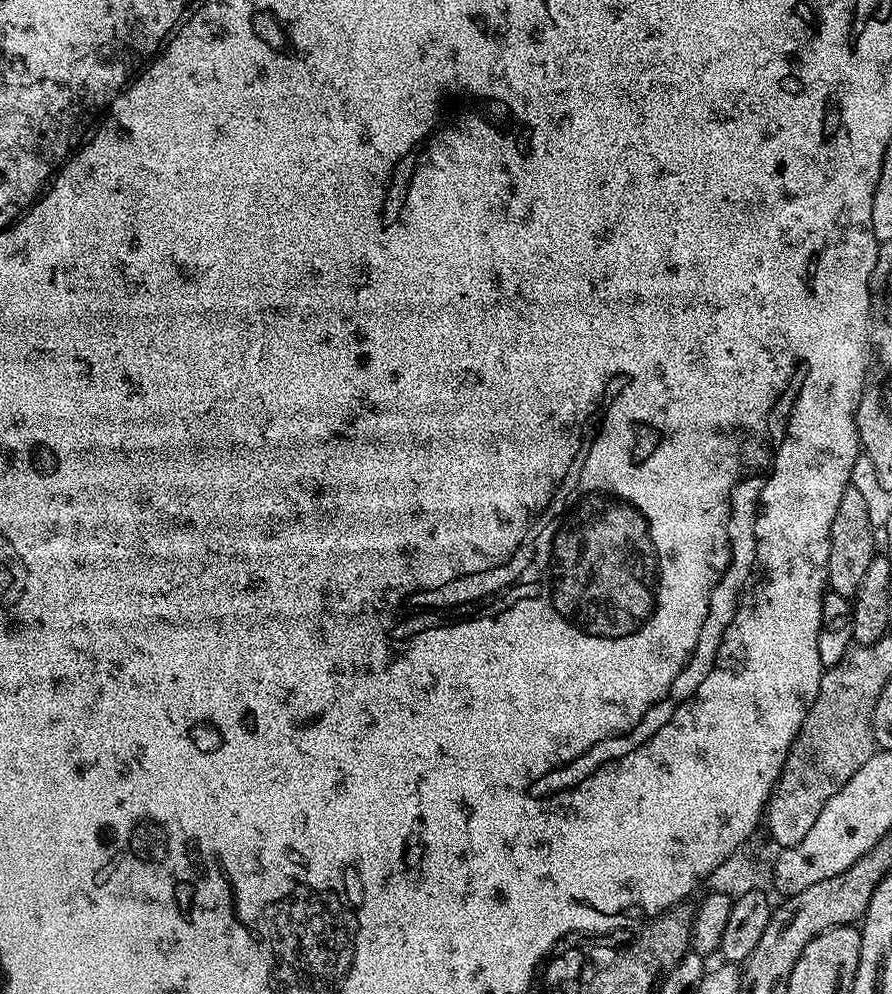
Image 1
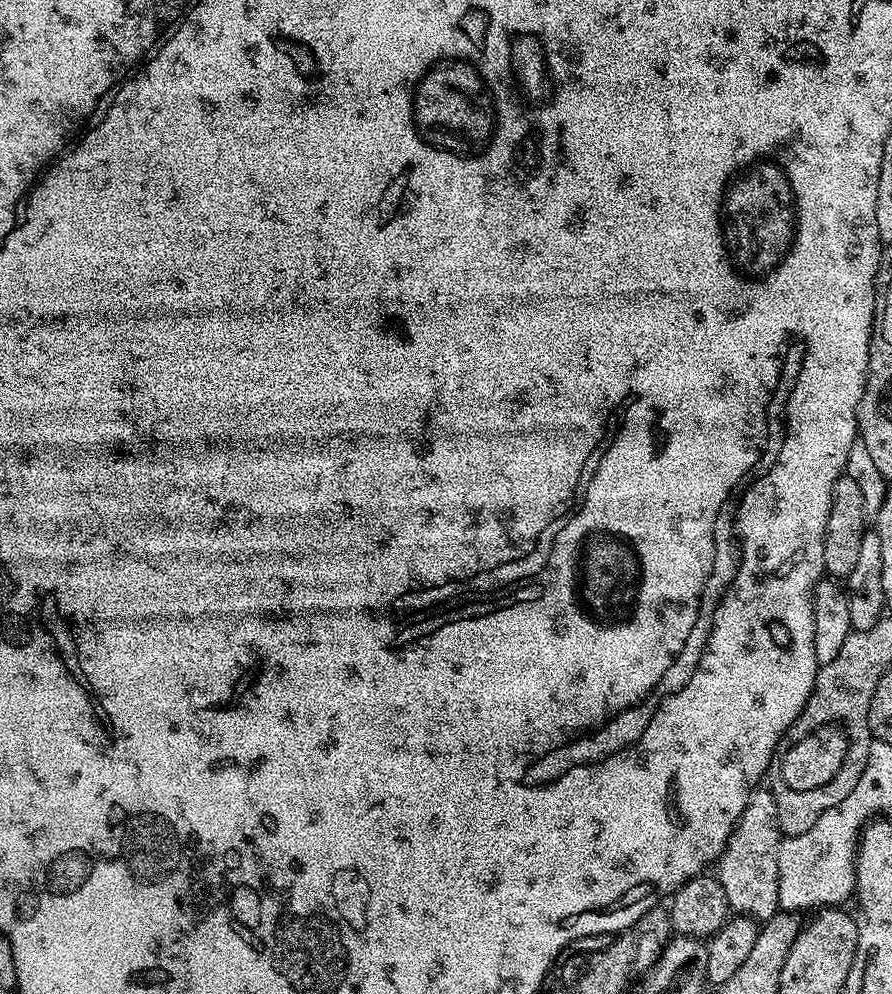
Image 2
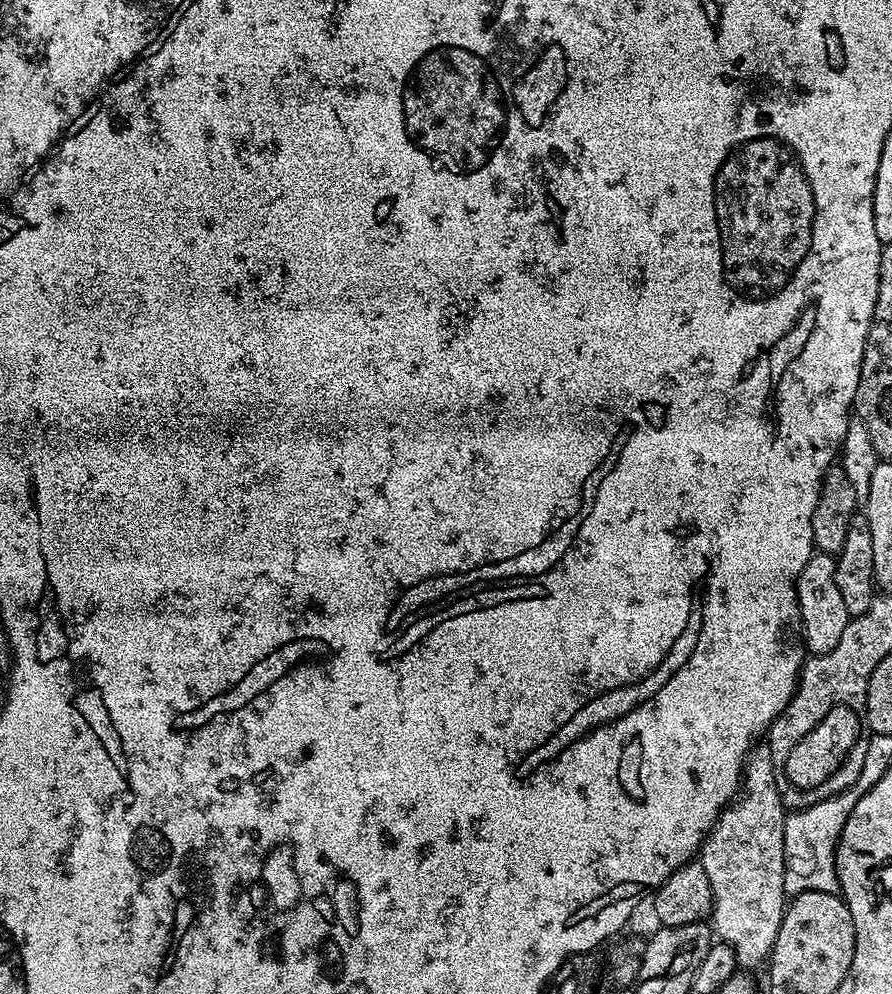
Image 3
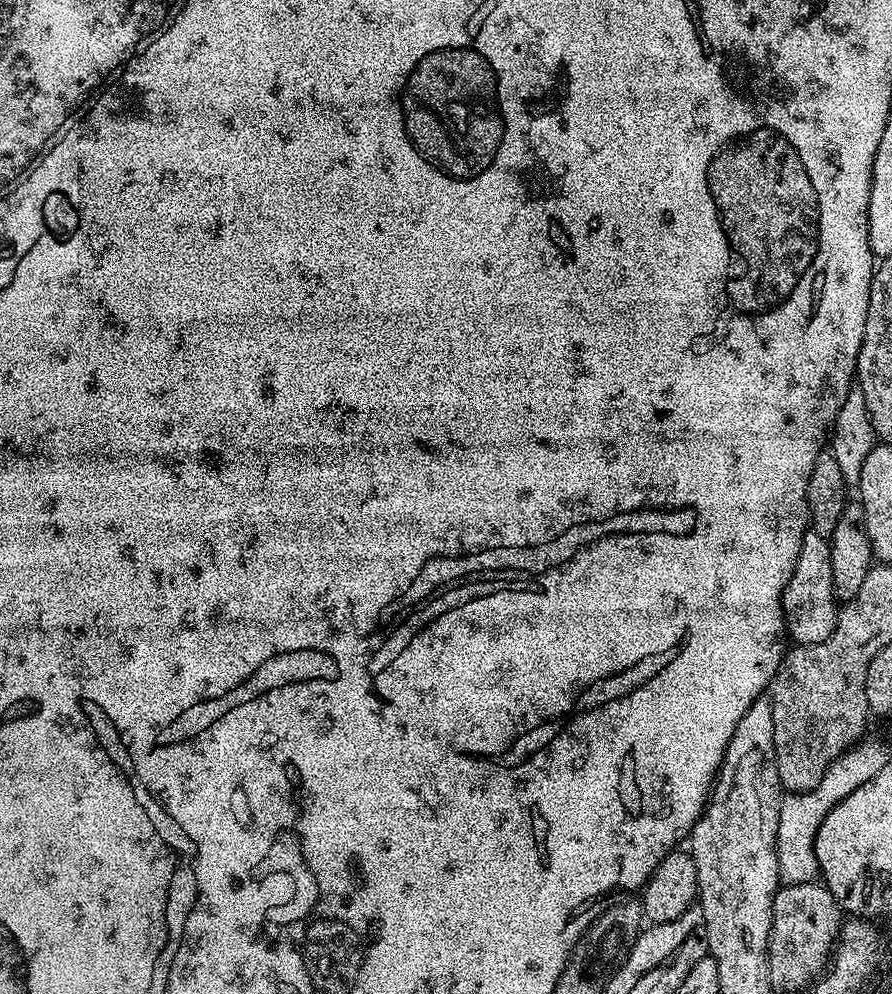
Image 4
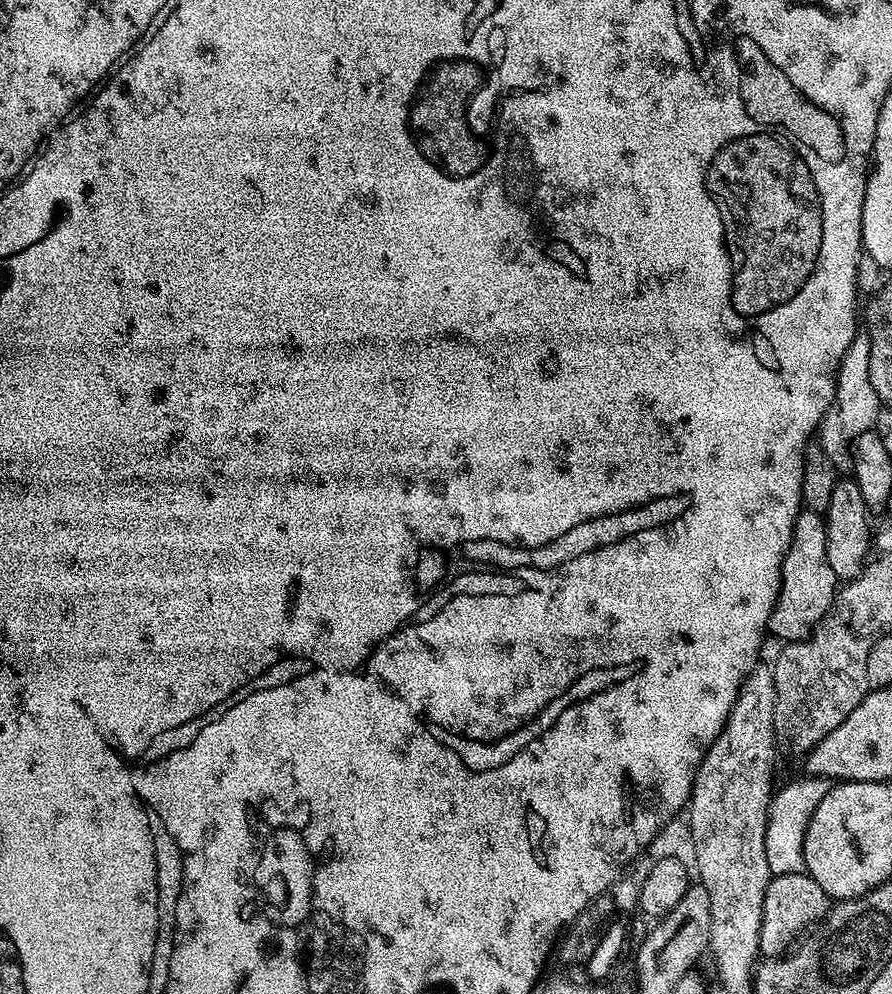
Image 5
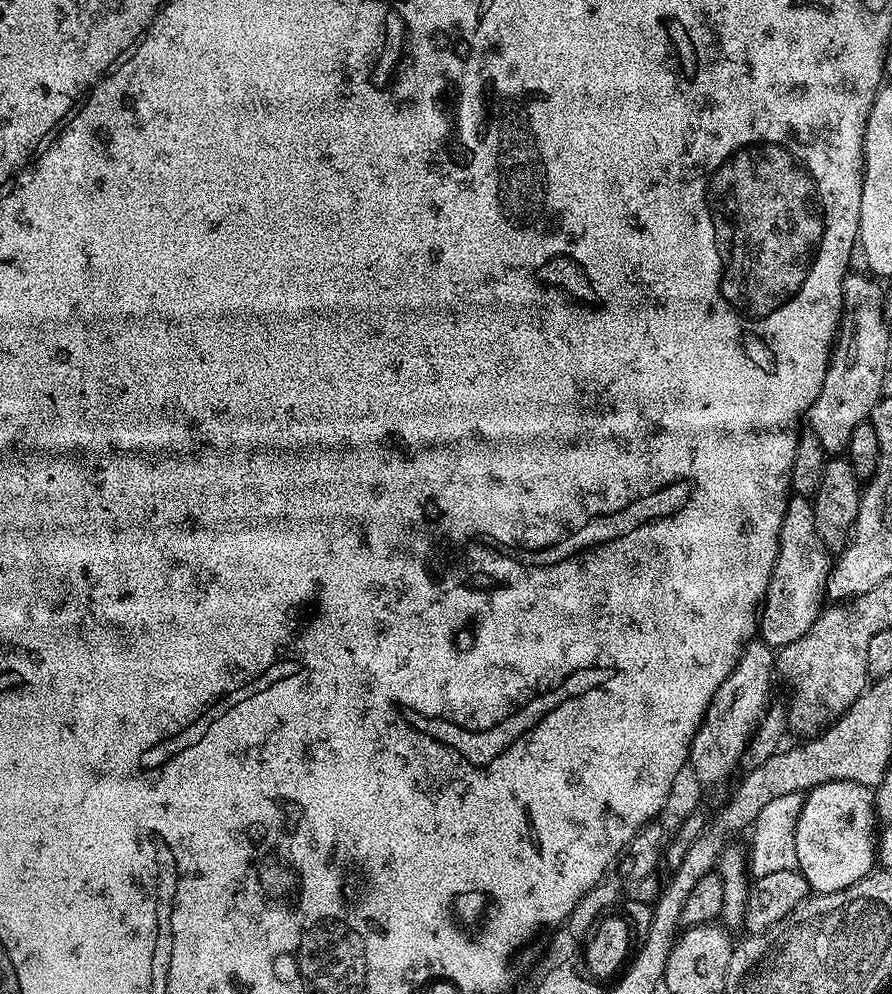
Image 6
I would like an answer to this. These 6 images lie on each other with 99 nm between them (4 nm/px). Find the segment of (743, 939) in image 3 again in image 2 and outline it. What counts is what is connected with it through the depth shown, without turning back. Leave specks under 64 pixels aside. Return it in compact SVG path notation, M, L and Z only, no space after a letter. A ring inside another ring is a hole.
M758 786L750 794L750 802L746 802L746 810L742 810L742 818L738 818L718 861L718 869L720 868L718 879L722 890L726 890L726 902L733 913L751 916L757 922L769 920L776 915L780 907L778 902L778 846L781 839L778 805L774 802L774 794L767 787Z

